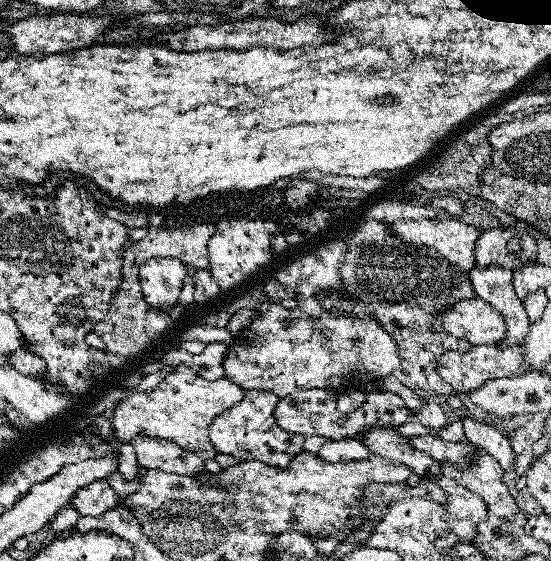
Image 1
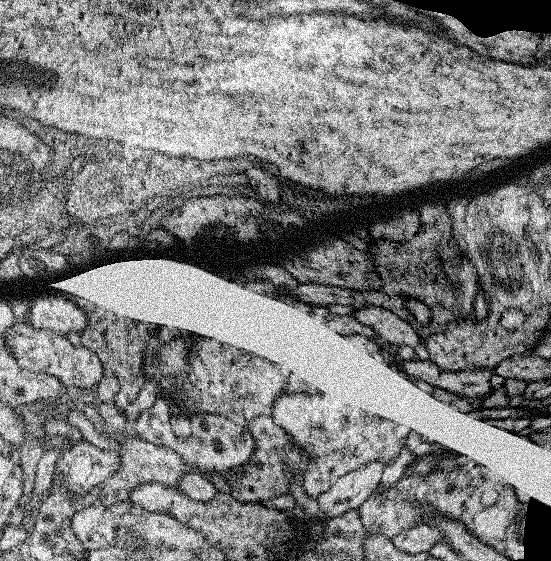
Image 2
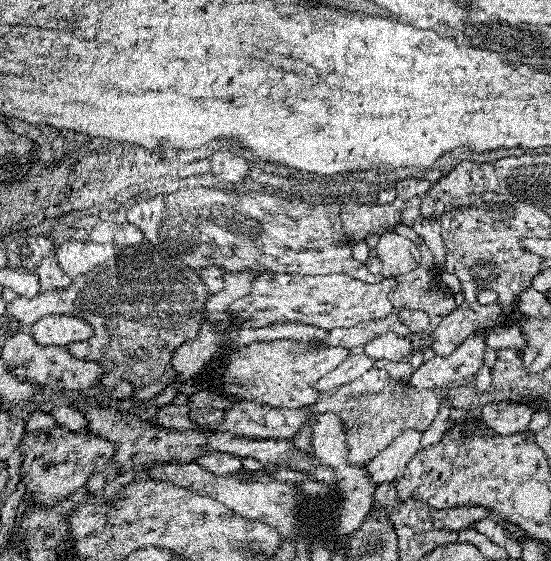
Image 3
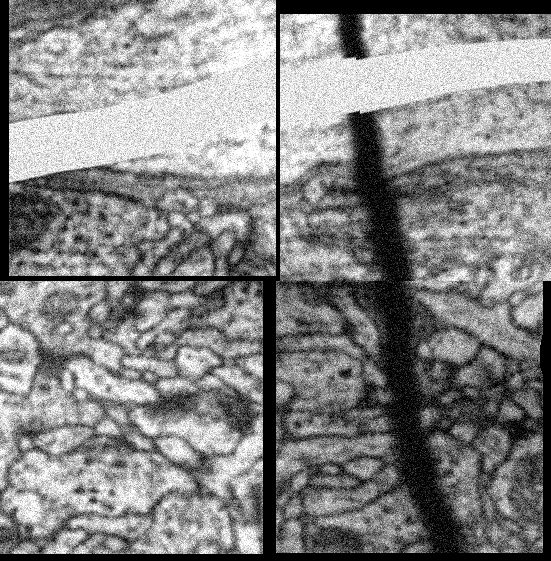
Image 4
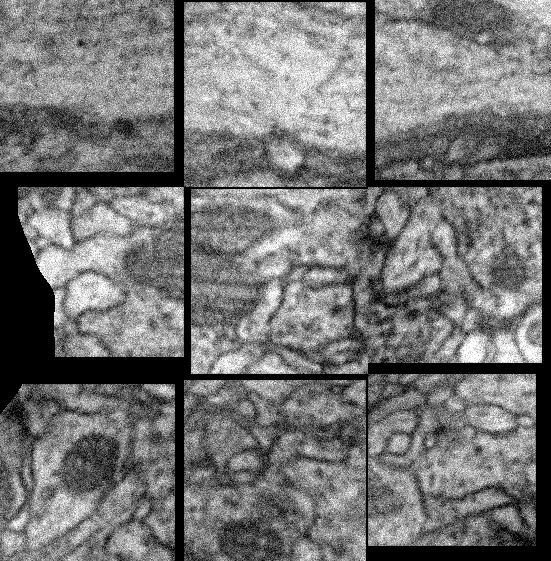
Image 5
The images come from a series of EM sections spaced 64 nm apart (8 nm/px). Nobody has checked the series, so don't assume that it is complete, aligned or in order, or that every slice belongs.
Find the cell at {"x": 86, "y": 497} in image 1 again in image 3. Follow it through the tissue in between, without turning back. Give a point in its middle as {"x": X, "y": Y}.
{"x": 453, "y": 521}

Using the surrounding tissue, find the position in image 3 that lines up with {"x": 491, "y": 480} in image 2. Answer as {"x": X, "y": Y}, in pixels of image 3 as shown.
{"x": 523, "y": 457}

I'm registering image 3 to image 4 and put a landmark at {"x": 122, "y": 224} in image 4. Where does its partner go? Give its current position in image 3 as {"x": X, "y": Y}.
{"x": 452, "y": 199}

